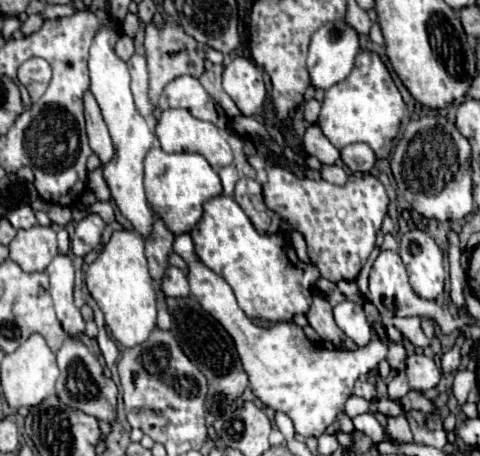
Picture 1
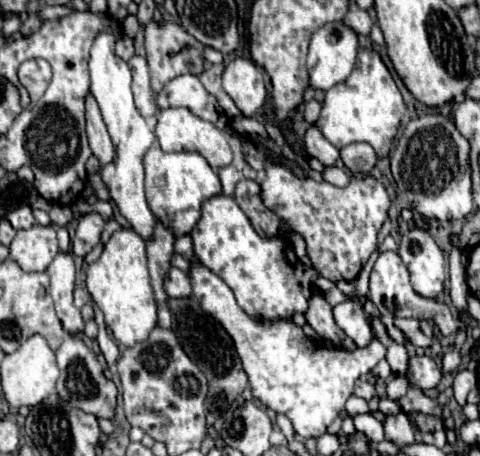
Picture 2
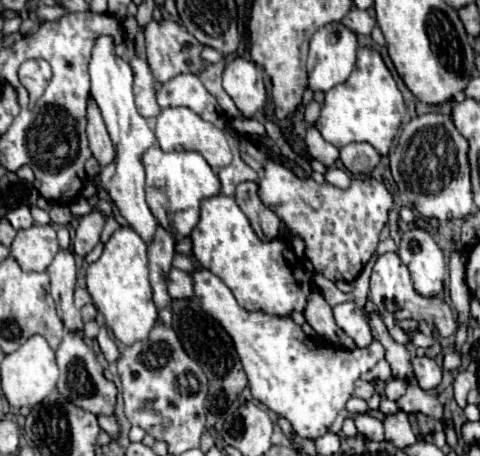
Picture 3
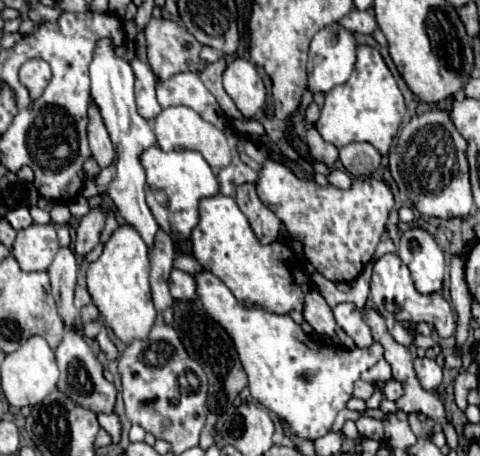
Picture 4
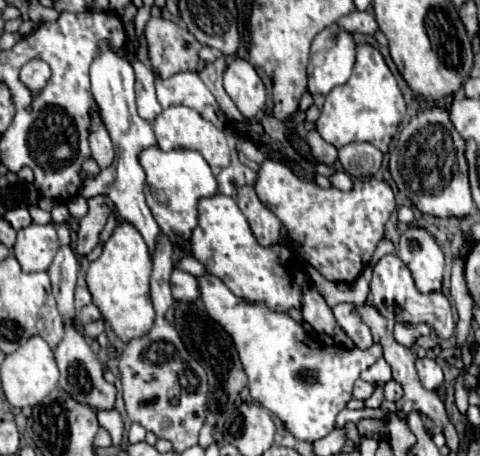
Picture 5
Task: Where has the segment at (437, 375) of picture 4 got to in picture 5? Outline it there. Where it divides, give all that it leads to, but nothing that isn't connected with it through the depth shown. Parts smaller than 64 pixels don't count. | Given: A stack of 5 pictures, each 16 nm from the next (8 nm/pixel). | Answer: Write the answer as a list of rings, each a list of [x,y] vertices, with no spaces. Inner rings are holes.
[[[416,358],[416,372],[426,390],[436,390],[442,384],[442,368],[432,358]]]

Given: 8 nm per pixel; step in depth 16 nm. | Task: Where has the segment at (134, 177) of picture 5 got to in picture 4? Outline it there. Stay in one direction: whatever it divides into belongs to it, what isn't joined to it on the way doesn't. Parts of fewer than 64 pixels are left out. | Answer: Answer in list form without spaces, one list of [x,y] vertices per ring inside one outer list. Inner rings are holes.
[[[100,38],[94,48],[94,56],[90,62],[90,80],[92,80],[92,98],[100,108],[100,114],[108,128],[108,134],[112,136],[112,144],[116,148],[116,158],[110,166],[102,168],[102,172],[94,180],[88,178],[84,182],[82,196],[92,198],[100,192],[106,192],[110,196],[110,200],[114,202],[114,206],[118,208],[118,212],[122,214],[122,218],[132,228],[138,230],[138,234],[142,236],[142,240],[148,246],[152,246],[158,222],[154,220],[154,216],[144,200],[144,168],[140,164],[140,156],[144,150],[148,150],[150,146],[156,144],[156,136],[154,136],[150,122],[144,120],[136,112],[134,72],[124,58],[114,54],[114,46],[112,46],[110,38]]]

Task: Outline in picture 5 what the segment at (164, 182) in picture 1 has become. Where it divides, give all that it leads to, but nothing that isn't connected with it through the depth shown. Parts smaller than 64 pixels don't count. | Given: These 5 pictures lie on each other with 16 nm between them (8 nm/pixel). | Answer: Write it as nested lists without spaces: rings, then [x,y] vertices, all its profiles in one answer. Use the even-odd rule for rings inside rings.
[[[158,146],[146,148],[140,154],[140,164],[146,172],[146,200],[152,210],[160,230],[172,238],[174,244],[188,244],[192,230],[198,224],[198,200],[202,196],[214,196],[218,192],[218,182],[202,158],[194,150],[172,150],[164,152]]]

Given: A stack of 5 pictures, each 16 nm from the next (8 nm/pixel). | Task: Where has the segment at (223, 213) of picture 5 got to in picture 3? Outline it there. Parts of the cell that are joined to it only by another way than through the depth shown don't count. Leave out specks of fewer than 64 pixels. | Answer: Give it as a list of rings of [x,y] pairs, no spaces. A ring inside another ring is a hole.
[[[218,194],[218,196],[204,200],[202,212],[200,212],[200,222],[196,224],[196,230],[192,230],[190,238],[192,238],[192,246],[194,246],[194,258],[204,268],[214,272],[216,276],[220,276],[228,284],[228,288],[234,292],[238,304],[244,310],[264,312],[268,316],[290,316],[292,312],[304,312],[306,298],[314,290],[312,282],[314,282],[316,272],[308,270],[306,266],[302,270],[294,252],[280,238],[274,238],[274,240],[258,238],[256,232],[252,230],[250,222],[248,222],[248,218],[246,218],[246,214],[238,208],[238,204],[232,196]]]

